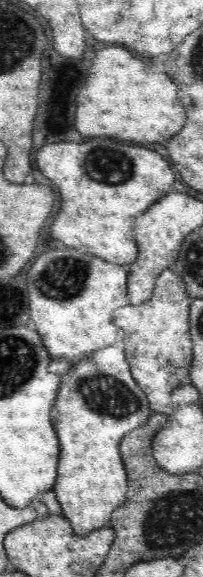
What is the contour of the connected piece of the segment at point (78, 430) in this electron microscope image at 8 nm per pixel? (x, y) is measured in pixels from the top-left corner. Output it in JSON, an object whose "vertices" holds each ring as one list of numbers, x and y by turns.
{"vertices":[[121,346,104,347,80,358,61,376,60,390,50,412,54,430,60,438,58,478,54,484,54,492,62,506,62,516,71,523,74,534,80,536,94,529,110,526,115,508,124,504,129,486,118,444,124,434,142,426,152,414,148,397,130,374,131,368,124,350]]}

